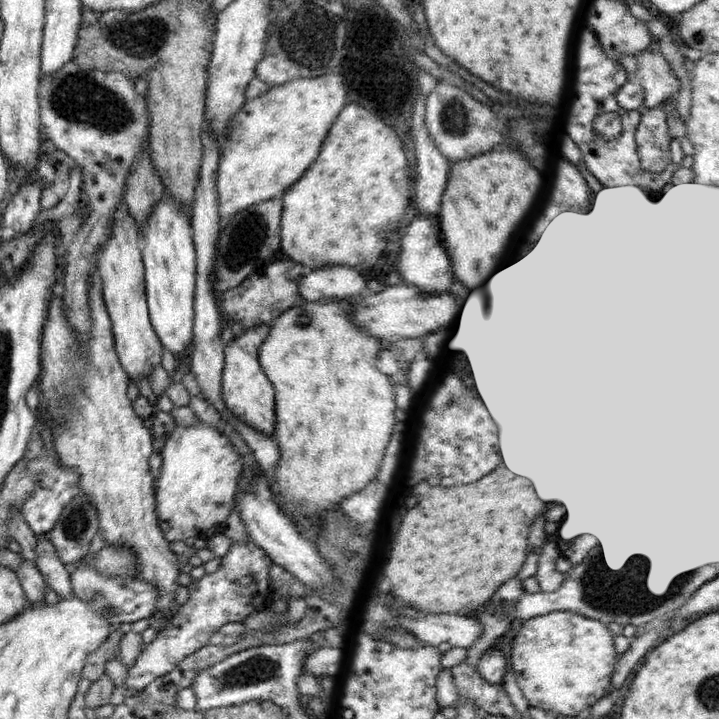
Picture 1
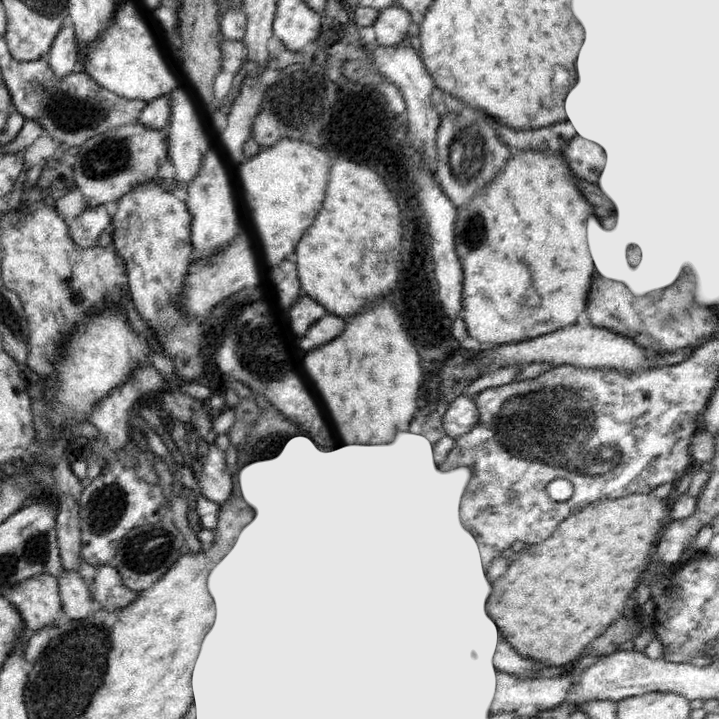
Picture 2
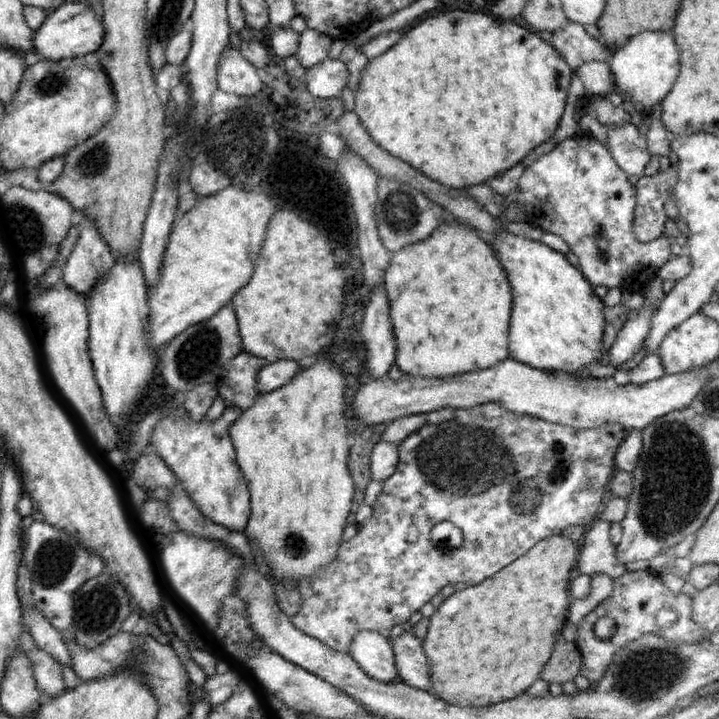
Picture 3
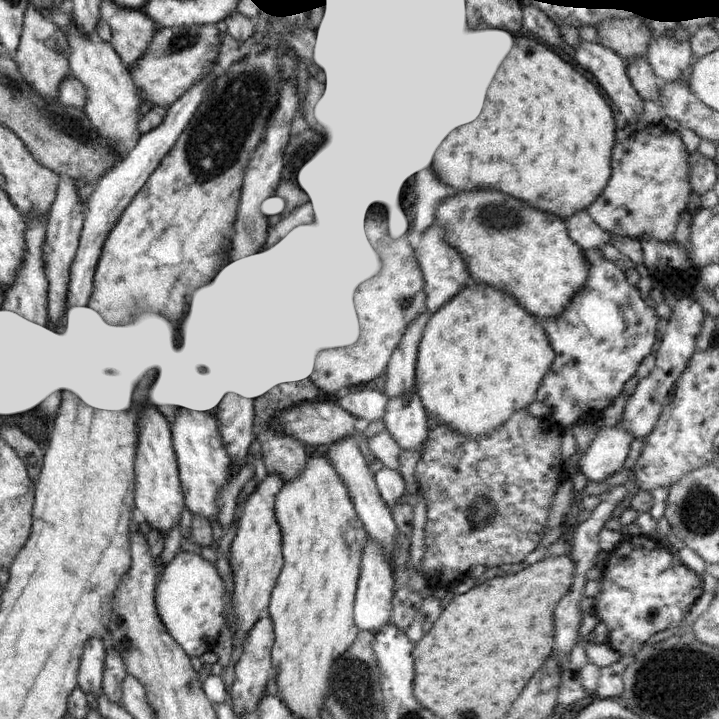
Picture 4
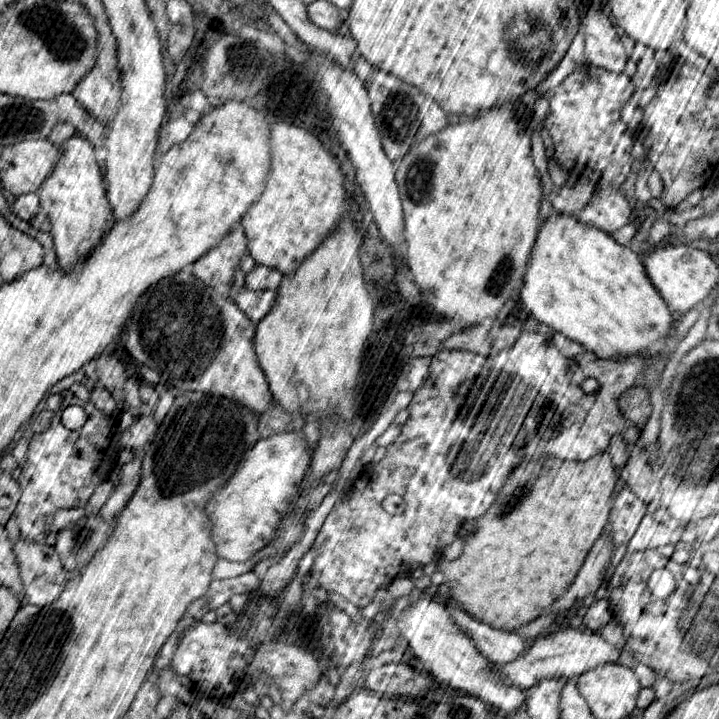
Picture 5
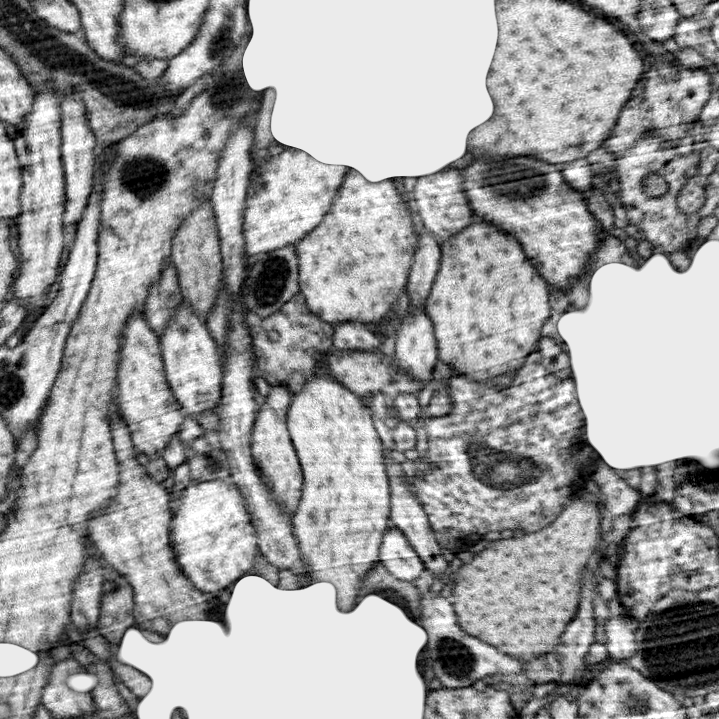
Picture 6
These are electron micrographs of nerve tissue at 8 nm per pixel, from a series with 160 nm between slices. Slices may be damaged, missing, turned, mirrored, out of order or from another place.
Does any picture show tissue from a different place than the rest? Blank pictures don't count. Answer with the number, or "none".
none

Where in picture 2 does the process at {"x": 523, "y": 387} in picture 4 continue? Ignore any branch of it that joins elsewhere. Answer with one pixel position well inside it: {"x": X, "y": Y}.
{"x": 531, "y": 244}

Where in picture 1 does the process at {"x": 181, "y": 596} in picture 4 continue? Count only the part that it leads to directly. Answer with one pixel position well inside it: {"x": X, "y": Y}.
{"x": 201, "y": 472}

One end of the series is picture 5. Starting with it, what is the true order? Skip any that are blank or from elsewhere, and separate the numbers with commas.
5, 2, 3, 1, 6, 4

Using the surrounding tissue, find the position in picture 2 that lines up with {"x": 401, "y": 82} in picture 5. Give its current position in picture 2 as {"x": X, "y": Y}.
{"x": 457, "y": 92}

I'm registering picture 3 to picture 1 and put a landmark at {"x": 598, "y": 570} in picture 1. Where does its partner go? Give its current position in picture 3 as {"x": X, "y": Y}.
{"x": 614, "y": 669}

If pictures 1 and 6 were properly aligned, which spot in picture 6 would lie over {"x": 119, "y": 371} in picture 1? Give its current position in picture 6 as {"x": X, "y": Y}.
{"x": 126, "y": 423}

